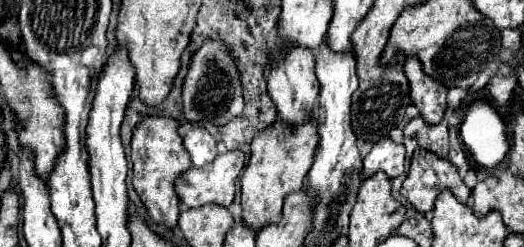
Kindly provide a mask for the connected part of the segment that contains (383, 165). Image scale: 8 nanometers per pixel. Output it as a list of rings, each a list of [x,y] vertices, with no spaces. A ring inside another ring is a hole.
[[[383,137],[379,143],[373,145],[373,149],[363,159],[363,173],[365,177],[371,177],[377,171],[383,171],[389,179],[393,179],[405,171],[403,163],[405,147],[401,143],[395,143],[391,137]]]

